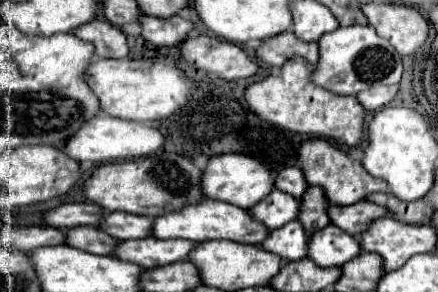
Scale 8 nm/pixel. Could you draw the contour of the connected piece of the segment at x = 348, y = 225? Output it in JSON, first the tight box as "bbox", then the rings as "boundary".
{"bbox":[327,201,385,237],"boundary":[[[359,201],[353,205],[329,205],[327,211],[331,223],[335,227],[341,227],[349,235],[357,237],[359,231],[365,231],[371,221],[385,217],[385,209],[381,205],[369,203],[369,201]]]}

